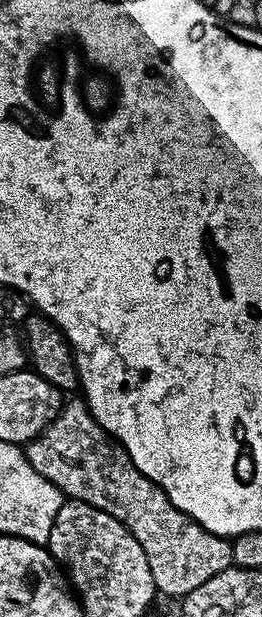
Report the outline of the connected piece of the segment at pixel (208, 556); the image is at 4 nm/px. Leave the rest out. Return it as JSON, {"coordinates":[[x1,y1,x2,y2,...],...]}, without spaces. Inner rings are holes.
{"coordinates":[[73,398,77,399,70,403,68,400,52,425,24,448,30,465,59,488,62,496,89,503,96,511,106,511,119,520,131,537,143,545,147,565,151,565,153,586,160,594,162,591,165,595,187,596,199,589,203,581,226,571,233,562,232,542,205,531,175,509,160,487,135,469,120,443,98,425,84,398]]}

